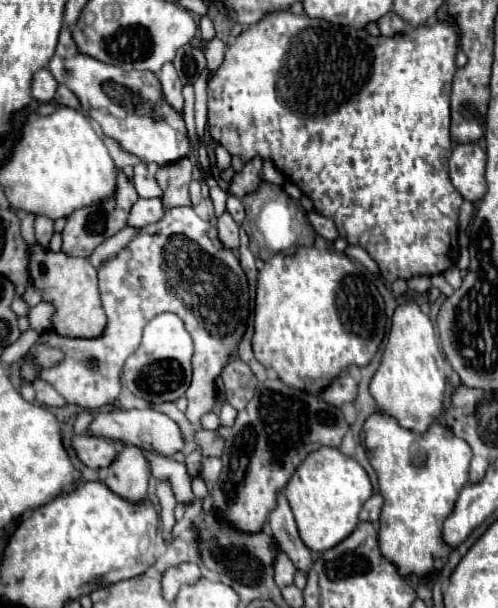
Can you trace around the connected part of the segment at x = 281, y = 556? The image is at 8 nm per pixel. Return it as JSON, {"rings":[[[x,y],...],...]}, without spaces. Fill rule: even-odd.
{"rings":[[[278,553],[278,565],[274,565],[274,569],[276,569],[274,581],[278,581],[278,587],[280,587],[280,589],[292,583],[296,567],[294,567],[294,563],[286,557],[286,553]]]}

